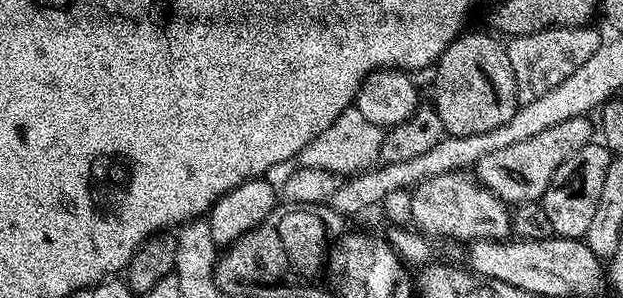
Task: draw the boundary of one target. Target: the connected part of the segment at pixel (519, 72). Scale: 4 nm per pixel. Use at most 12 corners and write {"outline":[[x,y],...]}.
{"outline":[[549,27],[506,43],[519,104],[568,81],[604,35]]}

